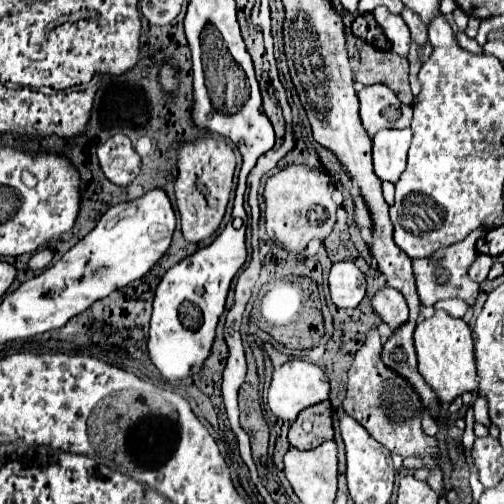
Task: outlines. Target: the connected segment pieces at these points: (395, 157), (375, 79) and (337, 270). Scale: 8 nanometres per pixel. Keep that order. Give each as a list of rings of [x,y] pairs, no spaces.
[[[383,130],[373,138],[373,170],[379,180],[397,184],[405,170],[411,130]]]
[[[363,44],[359,48],[359,70],[355,80],[365,86],[385,84],[389,86],[403,104],[411,104],[411,88],[409,88],[409,62],[407,58],[397,56],[391,50],[379,50],[371,44]]]
[[[337,262],[329,274],[329,290],[333,304],[357,306],[365,296],[365,276],[353,262]]]

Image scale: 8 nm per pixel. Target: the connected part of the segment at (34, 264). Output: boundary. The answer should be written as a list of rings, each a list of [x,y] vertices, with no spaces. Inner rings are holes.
[[[43,248],[43,250],[39,250],[39,252],[35,252],[33,256],[31,256],[31,260],[29,260],[29,266],[33,268],[33,270],[43,270],[49,262],[51,262],[51,258],[53,258],[53,250],[51,248]]]

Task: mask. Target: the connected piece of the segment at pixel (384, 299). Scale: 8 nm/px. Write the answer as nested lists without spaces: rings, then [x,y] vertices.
[[[383,286],[377,290],[371,298],[371,306],[391,330],[399,328],[399,324],[407,320],[407,302],[399,296],[399,292],[395,292],[395,288]]]

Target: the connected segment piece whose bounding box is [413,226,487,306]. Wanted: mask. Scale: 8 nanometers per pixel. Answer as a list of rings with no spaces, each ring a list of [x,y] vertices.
[[[479,226],[475,232],[471,232],[459,244],[439,248],[437,252],[433,252],[427,258],[413,260],[413,274],[415,274],[415,280],[417,280],[417,294],[419,294],[419,300],[421,300],[423,306],[435,306],[435,302],[439,302],[443,298],[461,298],[467,304],[475,304],[475,298],[479,294],[479,286],[467,276],[467,270],[477,256],[475,242],[485,232],[487,232],[487,226]]]

